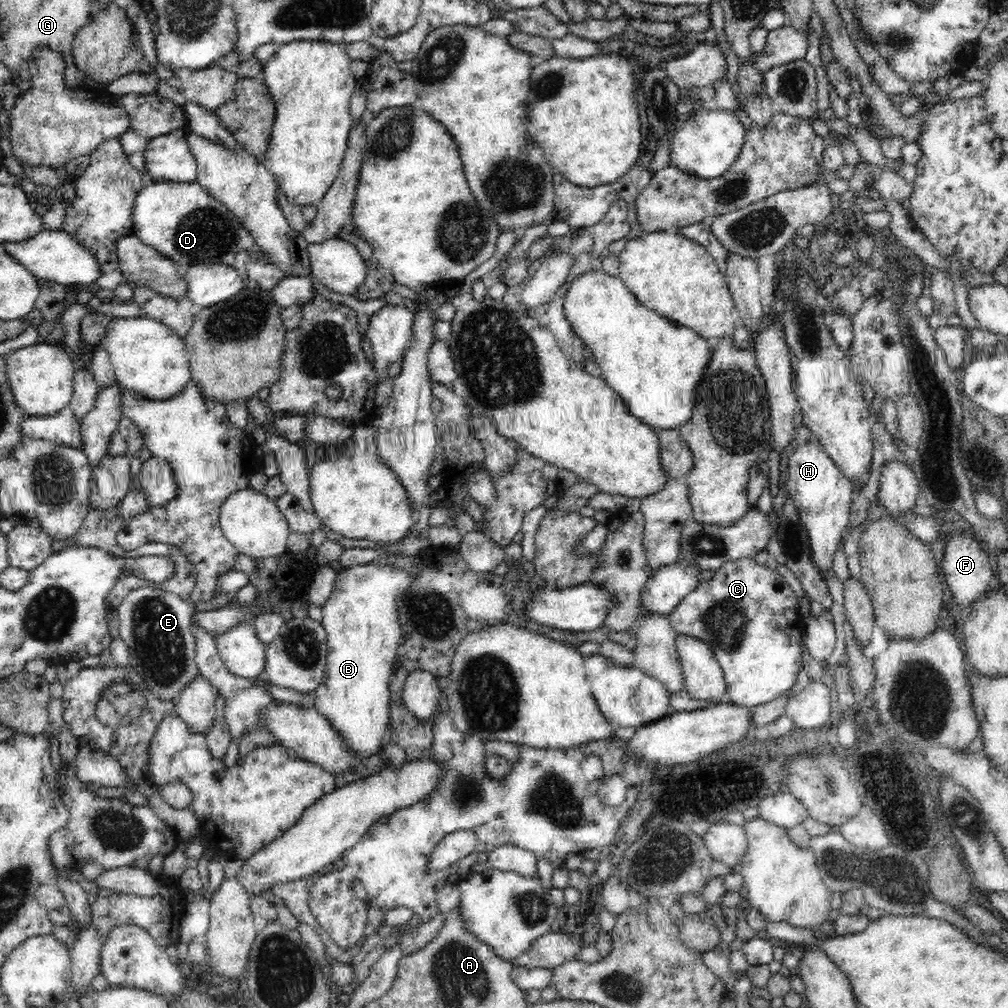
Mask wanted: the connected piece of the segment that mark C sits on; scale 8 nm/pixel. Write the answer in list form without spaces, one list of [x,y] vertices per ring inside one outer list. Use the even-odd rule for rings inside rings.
[[[746,557],[724,562],[718,570],[715,570],[712,578],[707,581],[702,580],[692,592],[684,595],[680,604],[677,604],[667,617],[672,628],[679,635],[693,635],[696,638],[703,639],[705,643],[711,646],[712,652],[720,663],[726,679],[727,693],[730,695],[729,702],[738,706],[746,706],[750,709],[751,707],[768,704],[768,702],[772,702],[774,699],[781,698],[782,694],[785,694],[790,688],[796,686],[796,678],[802,668],[802,644],[800,640],[803,639],[803,620],[800,618],[798,606],[796,594],[782,575],[778,574],[776,569],[770,569],[767,566],[758,564],[753,560],[753,557]]]

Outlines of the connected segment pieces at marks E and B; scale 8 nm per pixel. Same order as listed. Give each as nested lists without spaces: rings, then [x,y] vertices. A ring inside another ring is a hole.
[[[152,584],[129,592],[117,608],[119,638],[129,648],[129,664],[134,669],[134,672],[142,676],[142,684],[146,684],[148,690],[154,692],[157,700],[160,700],[162,704],[178,702],[180,693],[191,684],[191,681],[200,676],[195,640],[189,625],[189,620],[195,610],[195,603],[191,600],[184,600],[177,594],[162,590]]]
[[[373,562],[343,568],[337,574],[336,584],[328,600],[321,606],[321,623],[327,634],[327,664],[320,686],[313,692],[315,708],[328,719],[329,726],[341,739],[349,752],[354,752],[368,764],[372,756],[381,754],[388,740],[391,722],[390,677],[398,665],[397,648],[401,639],[401,626],[397,620],[397,596],[412,586],[408,572]]]

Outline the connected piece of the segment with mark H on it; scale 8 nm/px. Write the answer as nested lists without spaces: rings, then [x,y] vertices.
[[[818,437],[808,440],[808,442],[798,442],[796,448],[788,458],[788,481],[787,496],[792,501],[792,504],[798,509],[800,521],[806,528],[810,539],[810,558],[817,572],[824,573],[828,569],[832,569],[832,559],[834,554],[842,548],[840,539],[843,531],[849,524],[848,516],[850,516],[850,506],[852,503],[853,484],[843,470],[836,465],[835,459],[828,455],[827,451],[823,449],[823,445]]]

